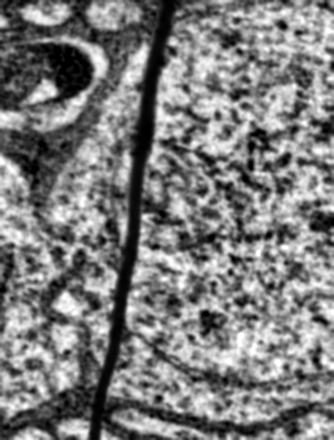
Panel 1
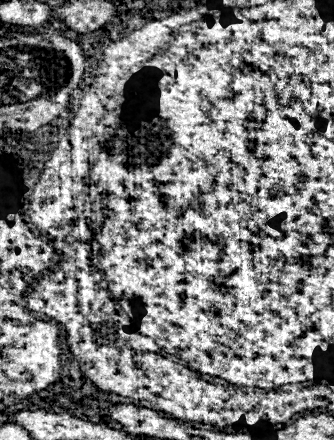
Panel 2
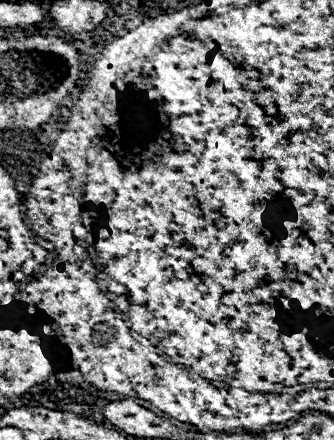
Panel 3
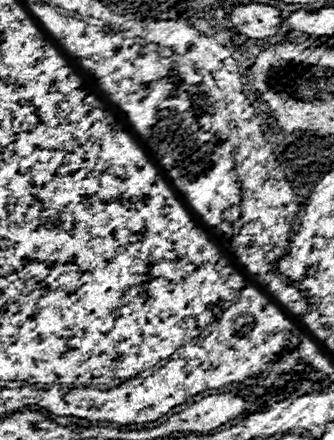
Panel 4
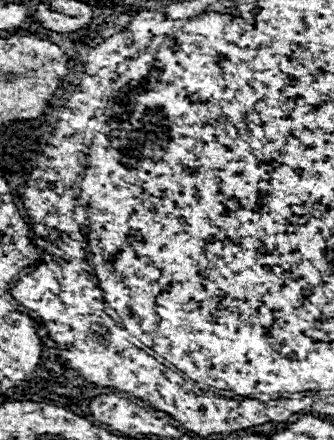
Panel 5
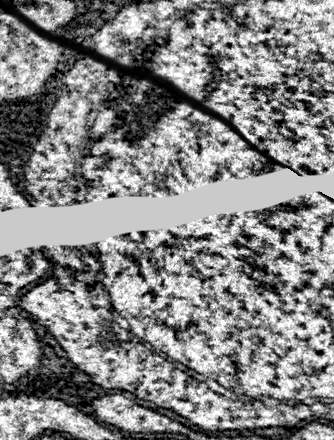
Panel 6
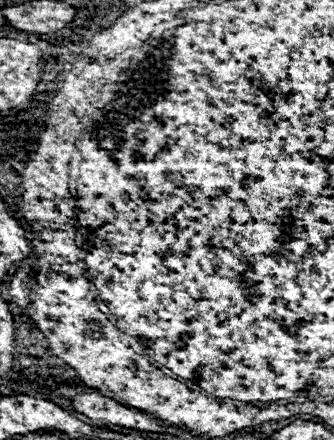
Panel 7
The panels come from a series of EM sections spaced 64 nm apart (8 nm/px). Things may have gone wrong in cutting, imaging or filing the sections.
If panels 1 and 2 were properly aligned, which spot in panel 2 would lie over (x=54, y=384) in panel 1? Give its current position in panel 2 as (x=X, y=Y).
(x=40, y=383)

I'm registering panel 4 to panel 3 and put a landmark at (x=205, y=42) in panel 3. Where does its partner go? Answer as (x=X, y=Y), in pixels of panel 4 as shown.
(x=109, y=57)

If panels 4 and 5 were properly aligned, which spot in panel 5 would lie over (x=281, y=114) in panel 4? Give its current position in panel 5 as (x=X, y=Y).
(x=42, y=106)

